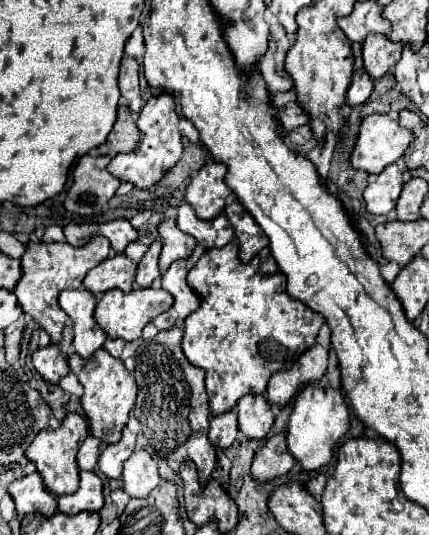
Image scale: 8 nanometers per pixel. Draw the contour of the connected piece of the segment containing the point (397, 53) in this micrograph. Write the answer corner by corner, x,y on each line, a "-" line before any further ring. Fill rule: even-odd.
371,34
363,42
363,64
373,80
389,72
389,68
401,58
403,46
387,40
383,34

